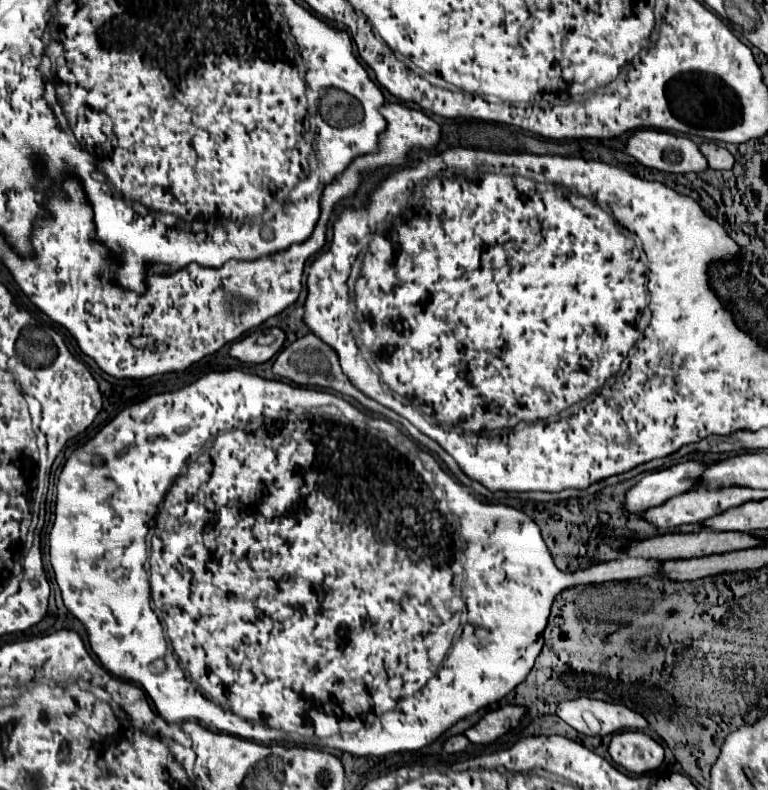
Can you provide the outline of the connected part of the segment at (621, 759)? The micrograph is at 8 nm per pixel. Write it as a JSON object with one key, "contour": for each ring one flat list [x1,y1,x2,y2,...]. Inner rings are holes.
{"contour":[[638,730,614,734,608,752,618,766,632,774,652,772,664,762,664,748]]}

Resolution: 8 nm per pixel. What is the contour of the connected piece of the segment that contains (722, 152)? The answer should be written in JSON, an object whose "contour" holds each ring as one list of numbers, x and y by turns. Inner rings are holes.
{"contour":[[714,142,700,144,700,152,706,156,708,166,714,170,730,170,734,166,734,156]]}

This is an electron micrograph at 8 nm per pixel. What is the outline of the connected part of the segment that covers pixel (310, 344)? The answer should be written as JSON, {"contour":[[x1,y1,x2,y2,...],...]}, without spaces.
{"contour":[[306,334,306,336,298,338,296,342,288,344,288,346,278,354,278,358,276,358,274,366,272,366,272,372,274,372,274,374,278,374,280,378,284,378,284,380,288,380,288,382,294,382,294,384,300,384,300,386,330,388,330,390,334,390,334,392,338,392,338,394,342,394,342,396,350,396,350,398,358,400,362,406,366,406,368,410,378,412,378,414,382,414,384,418,388,418,390,422,404,426,404,428,408,430,408,434,410,434,416,442,420,442,422,446,426,446,428,450,432,450,434,454,438,454,442,460,446,460,446,458,448,458,448,452,446,452,438,442,434,442,432,438,428,438,426,434,422,434,422,432,420,432,414,424,410,424,406,418,402,418,400,414,396,414,396,412,392,412,392,410,388,410,388,408,384,408,382,404,378,404,376,400,368,398,366,394,358,392,358,388,356,388,356,386,350,382,350,378,342,372,336,350,334,350,334,348,330,348,326,342,322,342,322,340,320,340,318,336,314,336,314,334]]}

